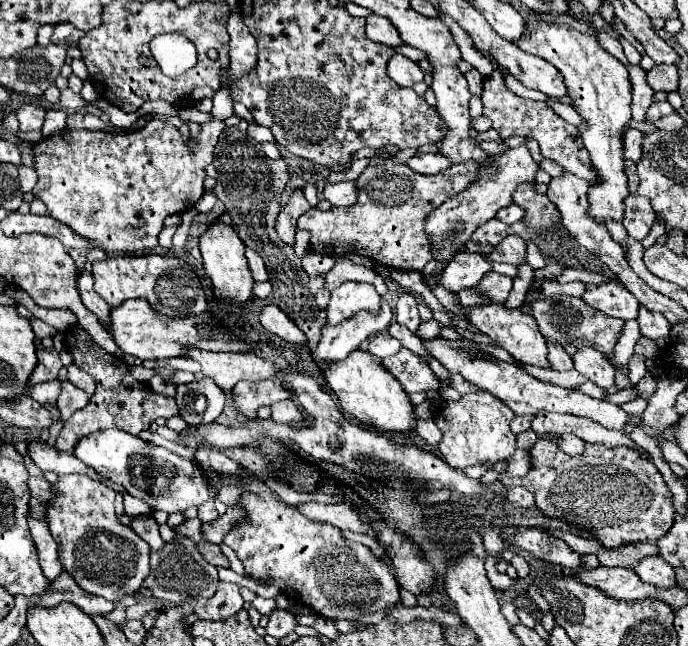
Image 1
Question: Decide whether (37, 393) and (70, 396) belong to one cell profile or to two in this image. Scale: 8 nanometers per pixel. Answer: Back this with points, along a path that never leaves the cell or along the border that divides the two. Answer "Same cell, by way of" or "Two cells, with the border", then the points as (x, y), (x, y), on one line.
Two cells, with the border (55, 409), (57, 407), (57, 401), (60, 397), (61, 392), (61, 384), (60, 381), (57, 379)

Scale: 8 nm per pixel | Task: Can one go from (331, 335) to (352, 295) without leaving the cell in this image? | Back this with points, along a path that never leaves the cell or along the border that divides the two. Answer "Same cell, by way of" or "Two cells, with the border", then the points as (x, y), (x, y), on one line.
Two cells, with the border (327, 321), (330, 324), (336, 325), (359, 311), (372, 311), (376, 313), (380, 309), (380, 304), (383, 300)

